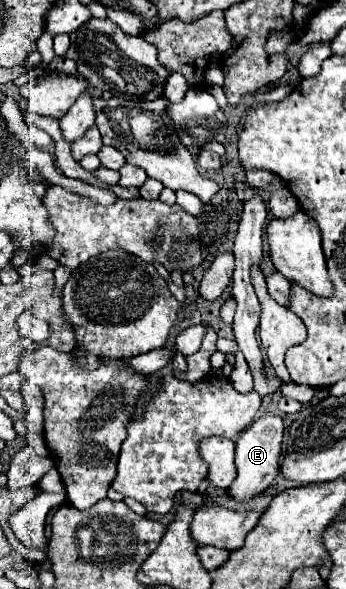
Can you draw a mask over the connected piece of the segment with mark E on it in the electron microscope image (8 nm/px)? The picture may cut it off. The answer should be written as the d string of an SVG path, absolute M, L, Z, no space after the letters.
M264 414L260 420L254 420L236 440L236 468L238 476L230 484L228 492L236 500L248 500L252 494L260 494L266 490L272 480L276 478L280 464L280 448L282 448L282 436L284 436L284 422L276 414Z

